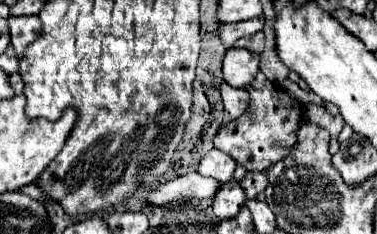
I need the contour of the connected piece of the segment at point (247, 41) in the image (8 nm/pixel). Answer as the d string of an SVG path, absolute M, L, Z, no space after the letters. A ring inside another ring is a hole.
M259 31L259 33L251 35L251 37L243 37L243 39L239 39L239 41L235 43L235 47L245 47L245 49L249 49L249 51L253 51L253 53L261 53L261 51L263 51L263 45L265 45L265 41L263 41L263 31Z

